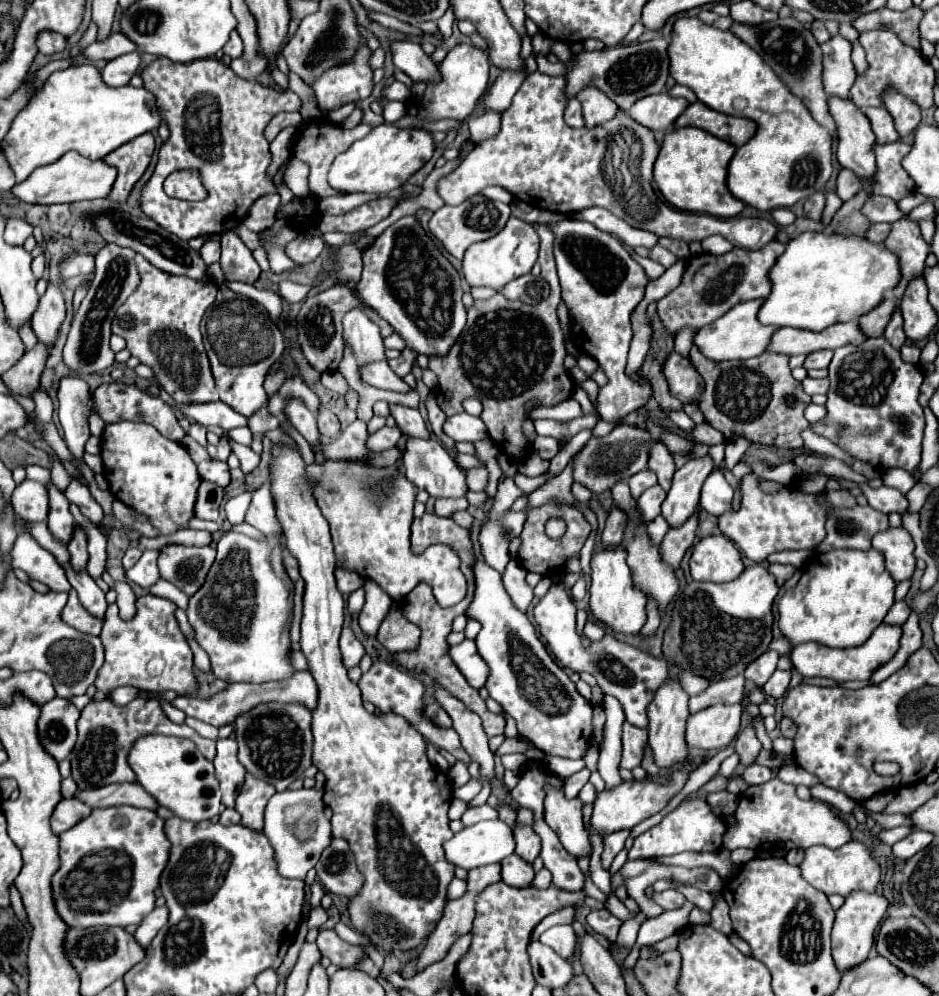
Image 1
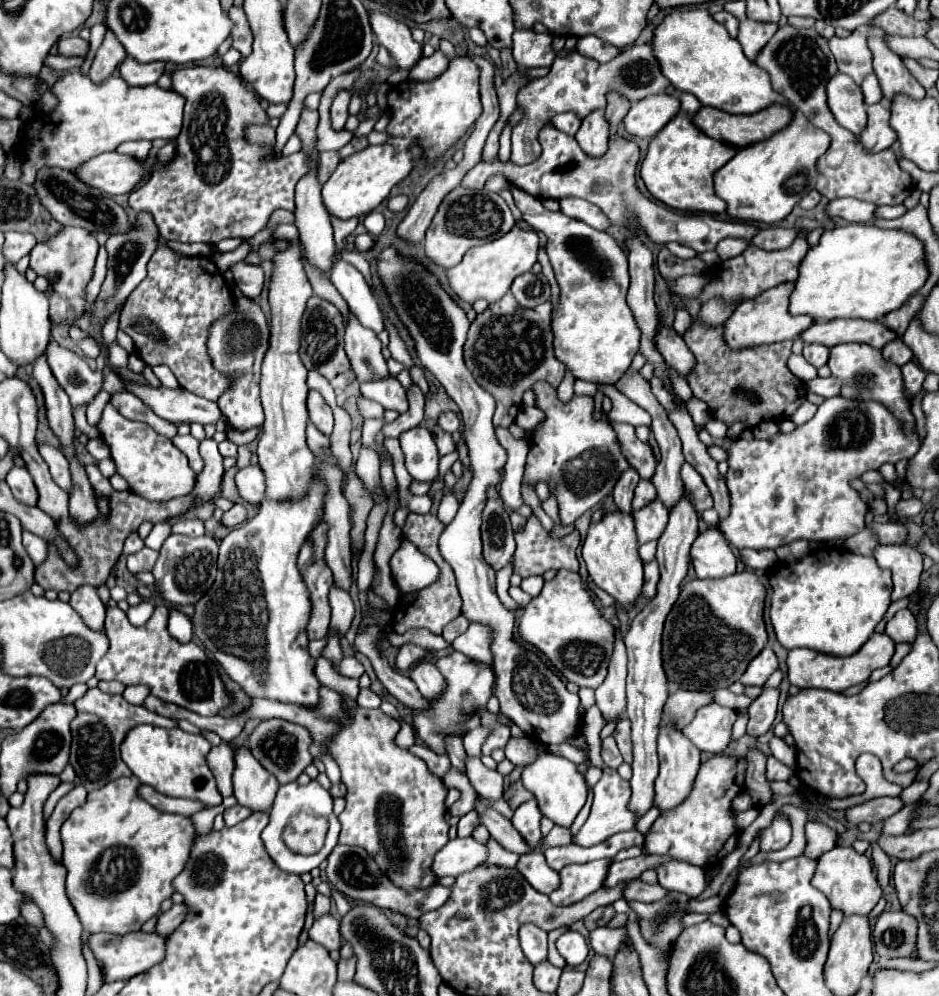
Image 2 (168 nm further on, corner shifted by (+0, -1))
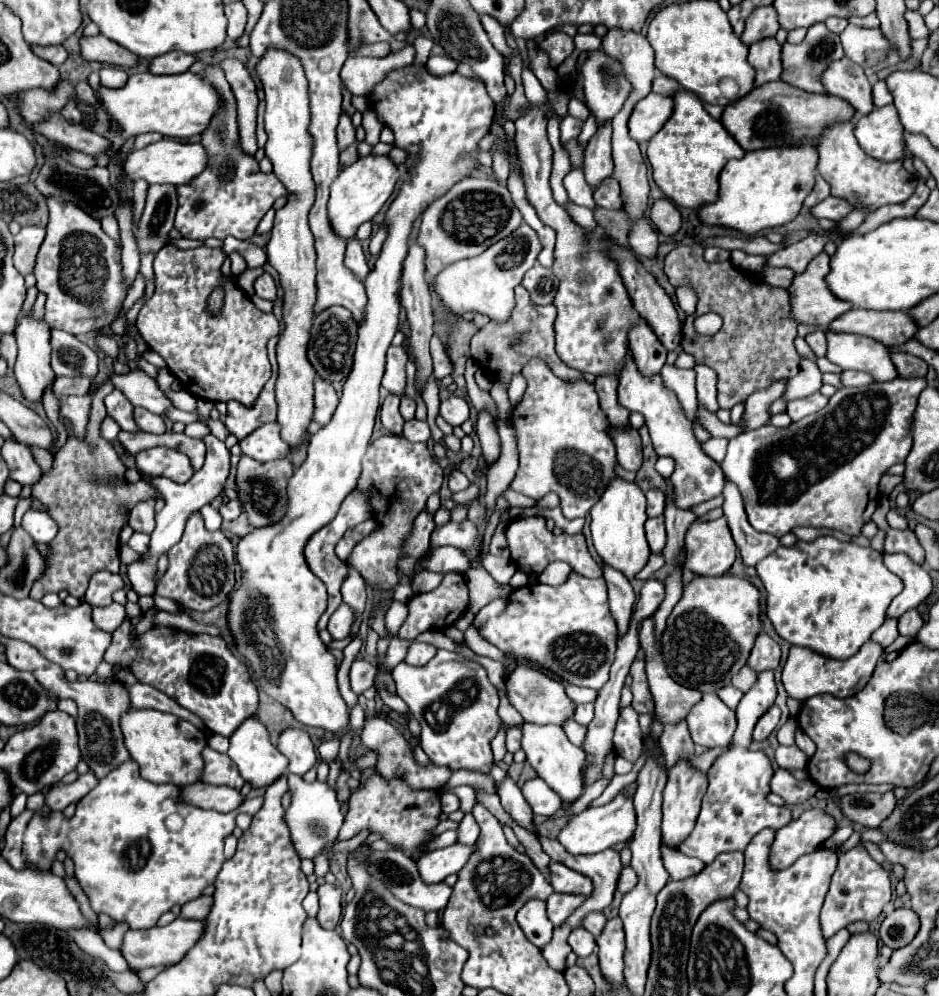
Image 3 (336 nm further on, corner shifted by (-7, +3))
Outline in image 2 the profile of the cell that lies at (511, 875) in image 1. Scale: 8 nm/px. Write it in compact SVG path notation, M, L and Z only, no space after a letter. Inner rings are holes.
M540 852L522 854L516 868L528 880L528 884L542 894L550 894L558 886L558 872L546 864Z

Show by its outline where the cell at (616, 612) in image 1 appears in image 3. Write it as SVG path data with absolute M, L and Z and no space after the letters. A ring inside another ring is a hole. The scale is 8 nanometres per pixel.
M615 476L609 486L605 488L605 494L599 498L599 502L591 510L591 536L597 554L601 560L627 576L635 578L635 574L645 566L649 558L649 546L645 540L645 494L635 482L627 482L621 476Z

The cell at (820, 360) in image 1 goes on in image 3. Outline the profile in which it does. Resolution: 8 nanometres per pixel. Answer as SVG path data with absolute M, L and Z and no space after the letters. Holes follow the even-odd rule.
M815 330L815 332L807 334L805 340L811 346L811 350L815 352L815 356L825 356L825 352L827 352L827 340L825 340L825 332L823 330Z

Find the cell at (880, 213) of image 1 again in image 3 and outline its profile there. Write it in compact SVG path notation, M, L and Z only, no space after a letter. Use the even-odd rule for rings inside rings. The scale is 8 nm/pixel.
M829 196L829 198L825 198L823 202L819 202L817 206L813 206L811 208L811 214L815 216L815 218L829 218L829 220L841 220L841 218L845 218L849 212L853 210L853 206L849 204L849 202L845 202L845 200L841 200L841 198L833 198L833 196Z

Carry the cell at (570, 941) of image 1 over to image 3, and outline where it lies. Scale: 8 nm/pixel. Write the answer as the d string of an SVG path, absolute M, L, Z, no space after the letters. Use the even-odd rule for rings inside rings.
M579 926L579 928L571 930L571 934L569 934L569 946L573 948L573 952L577 956L583 958L583 956L589 956L593 952L595 938L593 938L593 934L589 930L585 930L583 926Z

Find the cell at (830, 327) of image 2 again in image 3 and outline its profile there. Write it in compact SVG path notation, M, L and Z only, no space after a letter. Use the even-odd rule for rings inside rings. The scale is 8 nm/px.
M849 310L829 324L833 332L849 332L871 336L885 346L897 346L909 340L919 326L907 312L877 312L877 310Z

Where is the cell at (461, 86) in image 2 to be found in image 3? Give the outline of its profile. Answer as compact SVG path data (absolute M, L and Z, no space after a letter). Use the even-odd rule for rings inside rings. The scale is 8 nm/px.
M411 64L397 70L391 70L381 82L377 82L369 94L369 106L375 110L377 118L389 126L395 134L397 148L407 152L405 166L409 168L409 182L405 182L391 202L385 214L387 226L387 240L383 242L379 260L375 262L373 270L363 280L367 292L367 306L363 320L359 324L359 340L355 350L355 360L351 374L345 380L343 394L339 406L327 426L323 426L315 436L311 436L309 456L301 468L295 470L293 478L289 480L289 508L281 522L271 524L267 528L255 528L251 534L243 536L237 546L237 560L243 570L243 578L237 584L235 592L231 594L229 602L229 626L237 640L237 650L247 658L255 682L261 690L265 690L271 698L287 706L293 716L303 726L323 728L333 734L345 734L349 730L349 706L339 694L337 686L337 664L335 658L329 654L327 646L321 642L317 634L317 620L327 608L327 590L325 584L309 570L303 548L313 532L329 524L329 520L337 514L337 508L345 500L347 494L357 484L361 474L361 458L369 446L373 424L379 412L379 386L385 372L385 352L397 332L399 324L399 310L401 310L401 272L403 262L409 252L409 242L413 234L413 222L433 204L437 198L445 196L449 188L461 182L467 176L475 176L479 168L477 152L479 142L489 132L493 116L495 116L495 102L489 98L485 84L477 80L469 80L459 72L447 76L431 76L423 64Z

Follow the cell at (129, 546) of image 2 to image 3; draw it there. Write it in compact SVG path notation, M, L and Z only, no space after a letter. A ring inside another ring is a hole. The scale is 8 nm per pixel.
M143 500L141 504L135 504L129 514L129 526L135 532L151 534L155 528L155 500Z

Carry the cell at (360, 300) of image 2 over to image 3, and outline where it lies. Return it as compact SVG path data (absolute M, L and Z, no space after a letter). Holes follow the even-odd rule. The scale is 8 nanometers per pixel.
M357 238L347 240L347 252L345 252L345 266L349 270L353 270L357 276L361 276L365 280L365 276L369 274L363 250L361 250L361 242Z

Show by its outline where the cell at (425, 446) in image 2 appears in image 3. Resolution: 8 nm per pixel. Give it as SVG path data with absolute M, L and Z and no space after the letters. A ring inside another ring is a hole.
M417 418L407 420L403 426L403 436L411 442L427 442L431 438L431 430L427 422L421 422Z

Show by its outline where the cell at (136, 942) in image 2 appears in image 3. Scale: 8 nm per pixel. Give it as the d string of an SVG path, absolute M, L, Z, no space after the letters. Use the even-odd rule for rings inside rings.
M175 918L171 924L159 928L153 926L149 930L129 930L123 940L123 956L127 958L129 966L133 970L143 970L149 966L159 966L159 964L177 964L203 936L205 932L205 922L203 920L187 920L187 918Z

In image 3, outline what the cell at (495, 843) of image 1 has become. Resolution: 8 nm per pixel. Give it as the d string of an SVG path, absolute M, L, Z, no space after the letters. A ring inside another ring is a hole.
M453 844L443 850L433 850L433 852L423 854L417 860L419 878L425 884L443 882L449 874L457 874L463 868L465 860L469 860L469 852L473 852L473 846Z

